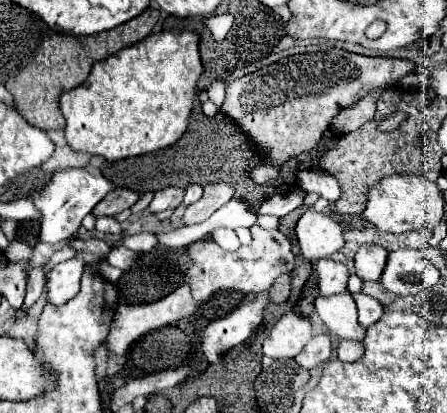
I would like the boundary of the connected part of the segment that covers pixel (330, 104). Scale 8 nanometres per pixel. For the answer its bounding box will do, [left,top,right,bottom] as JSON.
[219,49,415,167]

